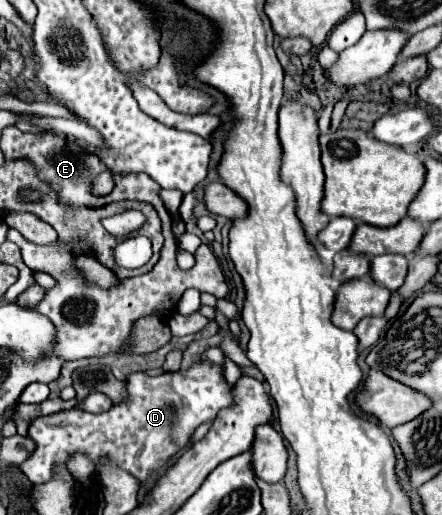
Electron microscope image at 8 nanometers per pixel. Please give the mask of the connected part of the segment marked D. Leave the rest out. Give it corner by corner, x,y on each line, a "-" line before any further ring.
204,360
194,362
188,370
164,372
158,376
136,372
128,376
126,386
128,398
124,404
114,404
108,412
90,414
70,408
30,420
28,436
38,448
24,464
20,464
28,480
44,484
52,478
52,464
66,464
68,456
74,452
86,452
94,464
100,458
110,456
112,464
144,482
152,470
158,470
168,458
188,446
192,432
200,424
212,422
222,408
232,406
232,386
224,378
224,368

